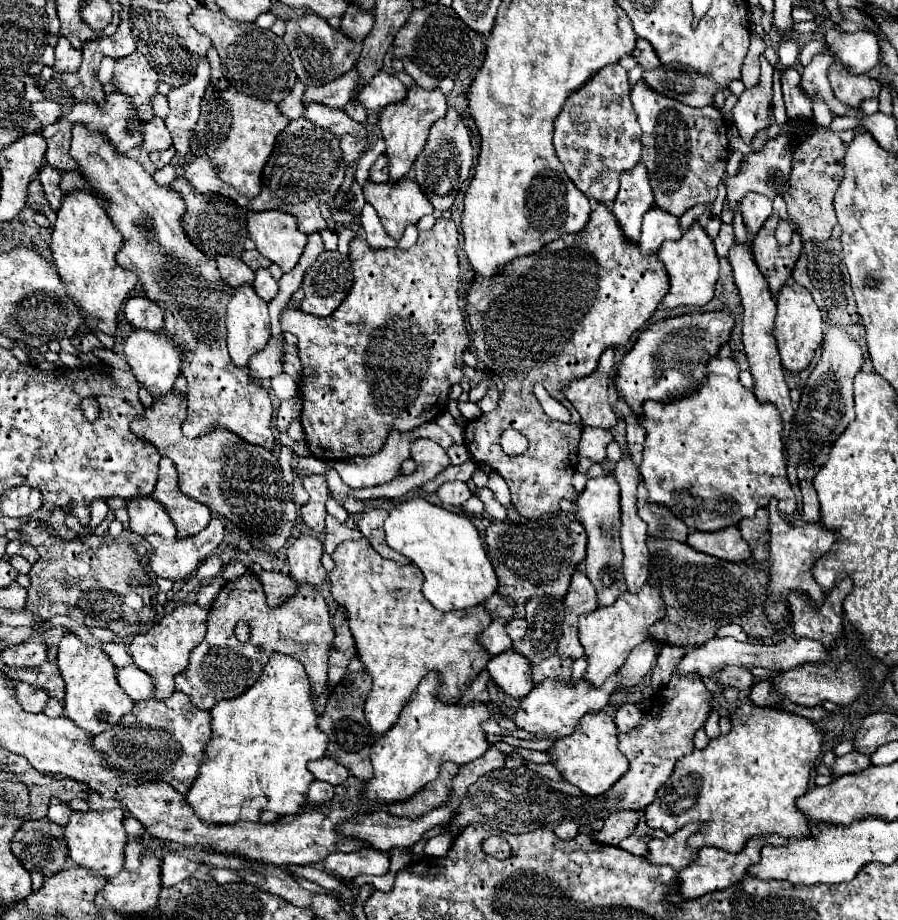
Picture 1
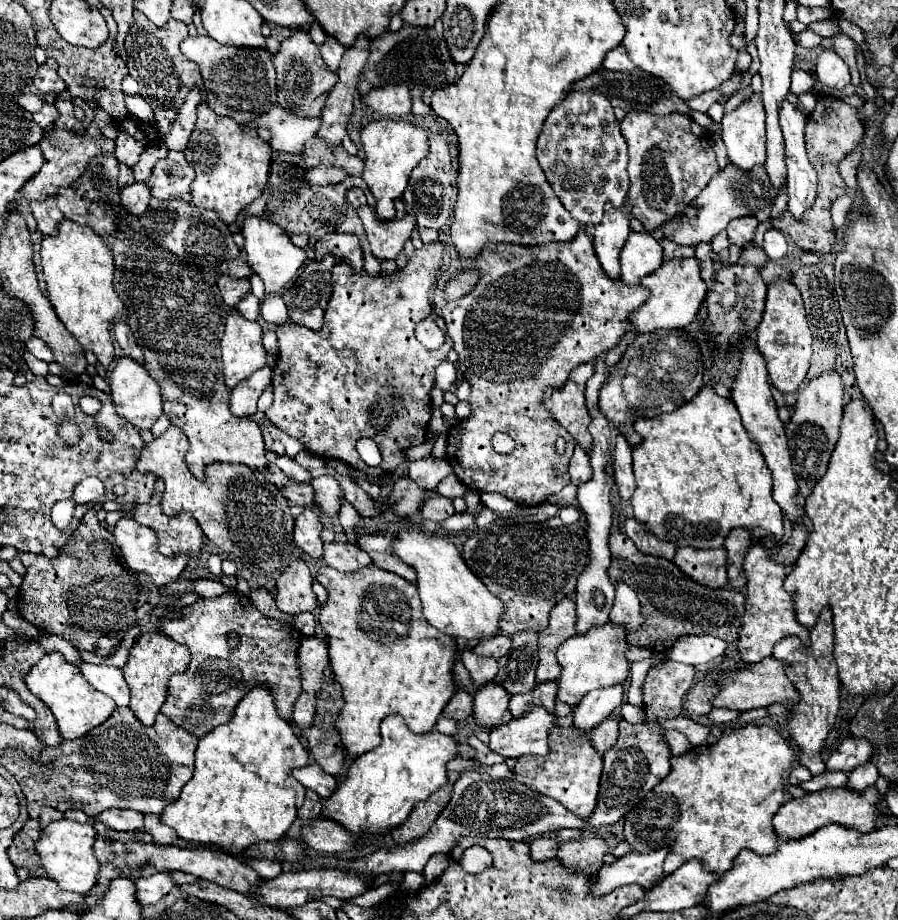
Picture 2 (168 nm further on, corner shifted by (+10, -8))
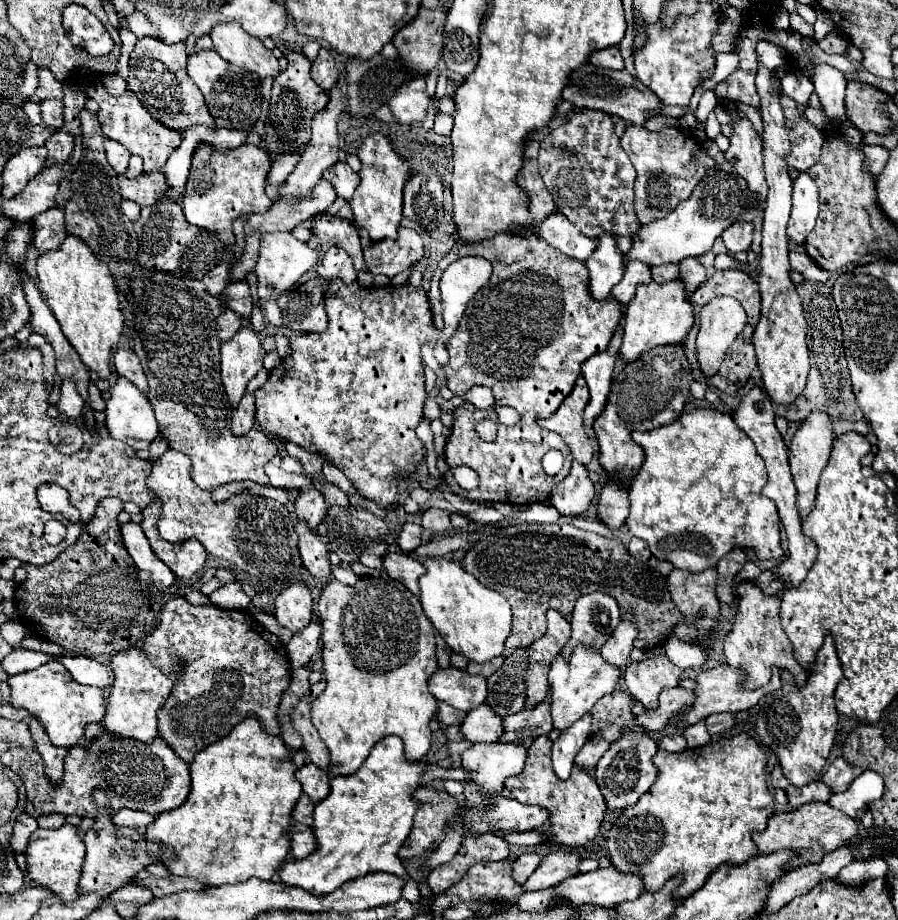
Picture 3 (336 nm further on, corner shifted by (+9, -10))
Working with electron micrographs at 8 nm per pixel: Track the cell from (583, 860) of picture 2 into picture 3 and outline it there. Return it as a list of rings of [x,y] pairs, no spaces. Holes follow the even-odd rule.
[[[556,850],[550,852],[534,870],[534,874],[522,884],[524,892],[536,892],[544,888],[558,886],[564,878],[578,874],[578,862],[582,858],[570,850]]]

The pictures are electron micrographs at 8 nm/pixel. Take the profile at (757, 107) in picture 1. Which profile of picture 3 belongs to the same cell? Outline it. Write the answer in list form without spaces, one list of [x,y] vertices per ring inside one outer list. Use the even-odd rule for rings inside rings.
[[[740,118],[738,122],[734,122],[730,148],[724,156],[734,166],[738,176],[746,180],[750,192],[756,194],[756,202],[764,204],[768,186],[764,178],[764,168],[762,168],[762,140],[758,138],[750,120]]]

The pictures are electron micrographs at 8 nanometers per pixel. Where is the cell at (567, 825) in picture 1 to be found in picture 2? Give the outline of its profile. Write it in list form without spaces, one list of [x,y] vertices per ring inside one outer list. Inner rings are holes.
[[[541,836],[531,842],[531,856],[533,860],[549,860],[555,858],[559,850],[559,842],[553,836]]]

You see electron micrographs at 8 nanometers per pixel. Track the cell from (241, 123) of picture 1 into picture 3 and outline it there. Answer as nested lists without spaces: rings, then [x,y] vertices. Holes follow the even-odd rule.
[[[242,144],[236,150],[208,150],[208,146],[200,146],[192,158],[192,168],[188,176],[186,194],[180,202],[186,220],[192,226],[214,232],[226,246],[232,246],[234,232],[232,222],[244,214],[262,214],[272,206],[272,200],[266,196],[266,176],[270,170],[268,154],[252,144]]]

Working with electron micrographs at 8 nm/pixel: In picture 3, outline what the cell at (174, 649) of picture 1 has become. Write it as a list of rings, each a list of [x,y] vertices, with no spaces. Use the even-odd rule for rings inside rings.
[[[128,648],[116,652],[110,658],[110,666],[114,672],[114,682],[110,686],[104,728],[110,736],[118,738],[132,738],[138,742],[152,742],[158,736],[156,728],[156,710],[164,706],[176,674],[164,674],[156,670],[156,666],[146,658],[146,654],[138,648]]]

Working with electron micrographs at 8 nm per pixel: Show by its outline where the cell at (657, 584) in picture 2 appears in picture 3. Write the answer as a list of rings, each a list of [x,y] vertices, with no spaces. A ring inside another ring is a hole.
[[[516,524],[508,528],[498,528],[494,534],[490,534],[486,540],[480,540],[470,552],[466,552],[462,560],[462,568],[476,576],[482,584],[488,588],[496,590],[502,594],[510,606],[512,606],[512,632],[506,640],[508,648],[526,648],[540,636],[544,636],[546,624],[544,624],[544,614],[546,610],[554,608],[560,614],[568,616],[574,610],[574,602],[580,594],[590,594],[590,592],[604,592],[610,594],[618,606],[620,606],[620,616],[634,620],[634,626],[638,630],[638,636],[634,640],[636,648],[650,648],[662,644],[668,636],[670,630],[676,626],[676,622],[682,618],[682,614],[676,610],[674,602],[670,600],[670,592],[666,588],[666,578],[660,576],[656,570],[648,568],[644,562],[638,562],[632,558],[626,550],[626,546],[614,538],[606,540],[594,532],[586,532],[580,528],[574,528],[570,524]]]

